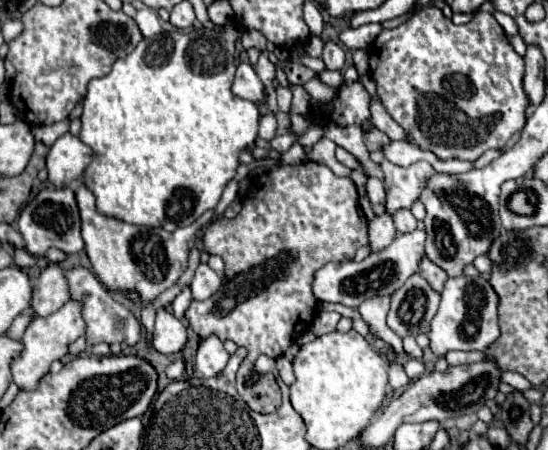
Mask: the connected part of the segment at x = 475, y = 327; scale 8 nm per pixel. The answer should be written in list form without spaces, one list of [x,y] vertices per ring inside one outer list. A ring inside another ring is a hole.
[[[448,277],[440,307],[430,323],[430,349],[436,357],[444,357],[448,351],[484,351],[486,345],[498,339],[498,297],[484,277]]]

